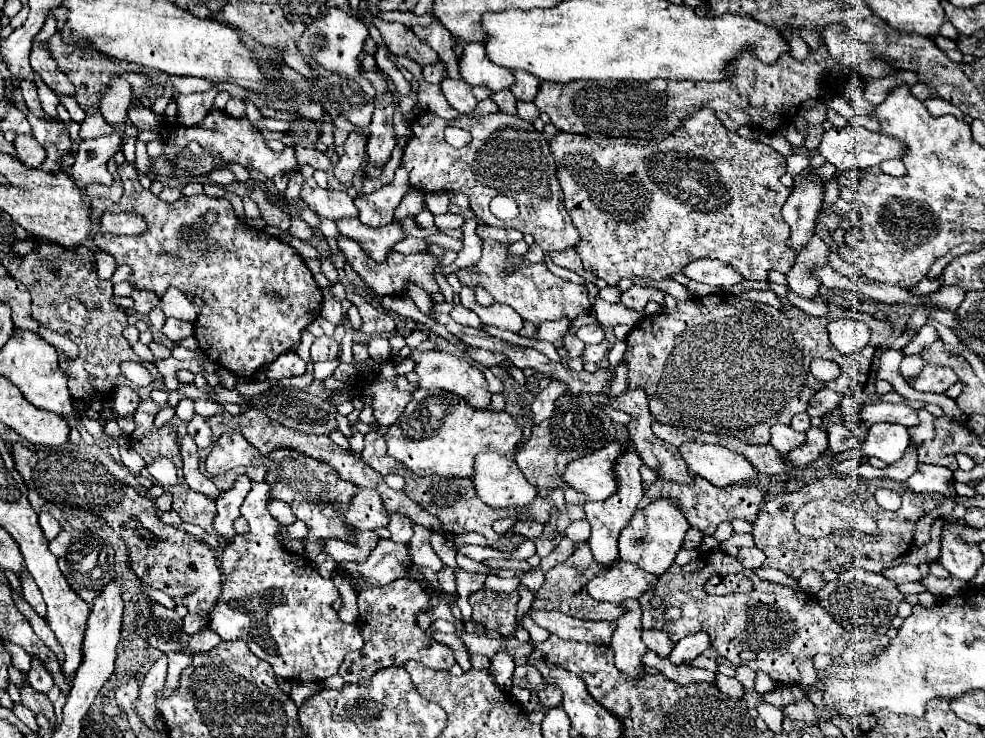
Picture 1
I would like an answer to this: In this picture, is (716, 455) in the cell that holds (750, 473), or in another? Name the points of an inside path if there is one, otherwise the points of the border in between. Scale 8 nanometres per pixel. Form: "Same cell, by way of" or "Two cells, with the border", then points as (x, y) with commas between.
Same cell, by way of (733, 469)

